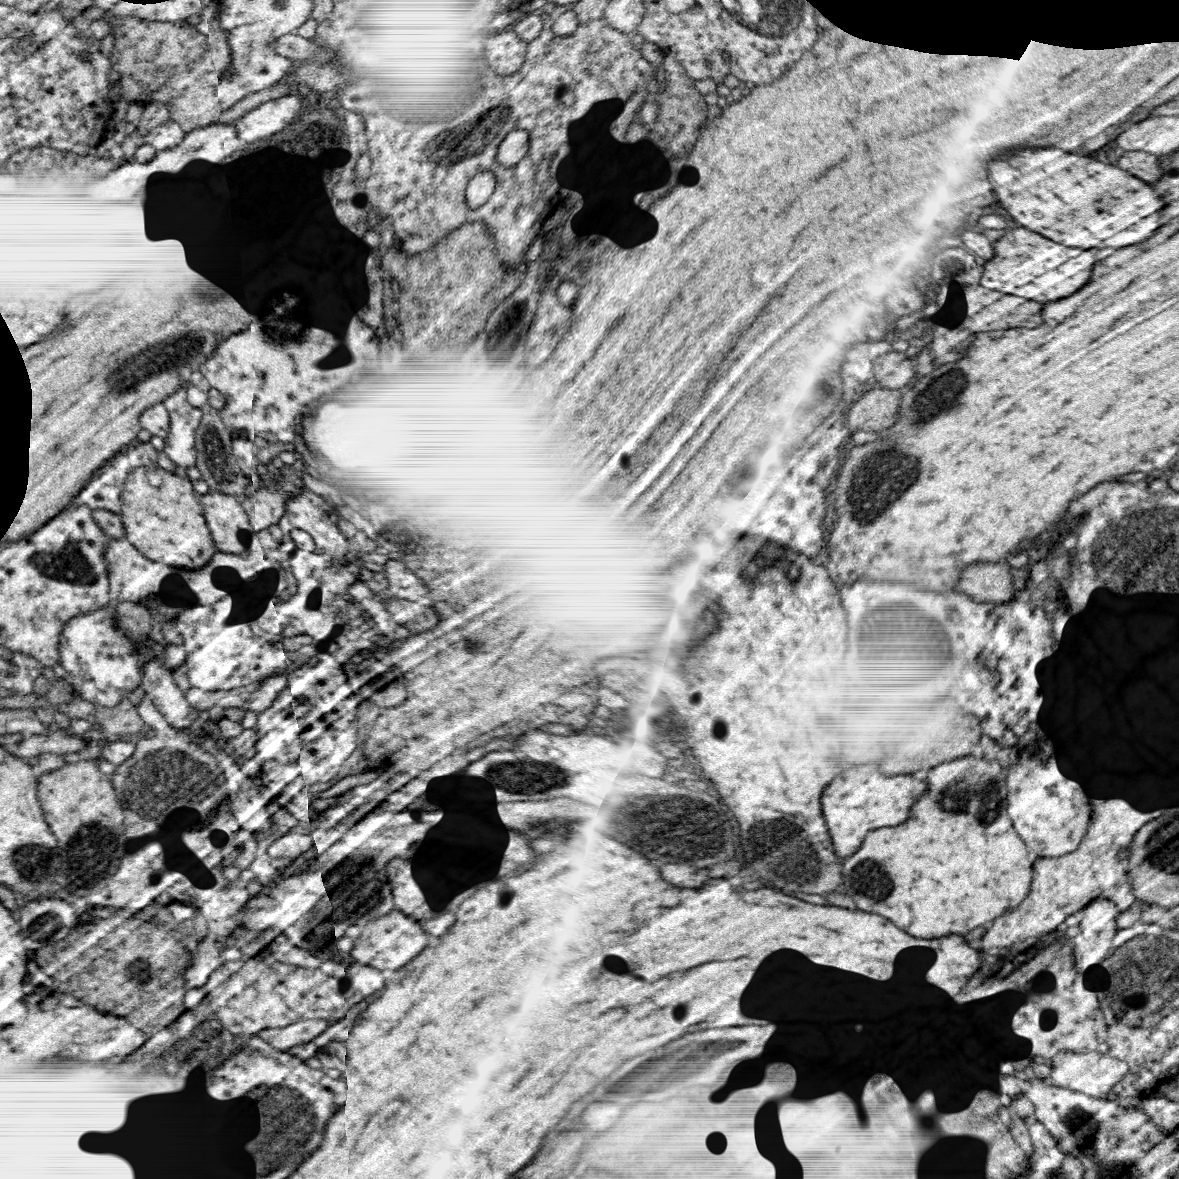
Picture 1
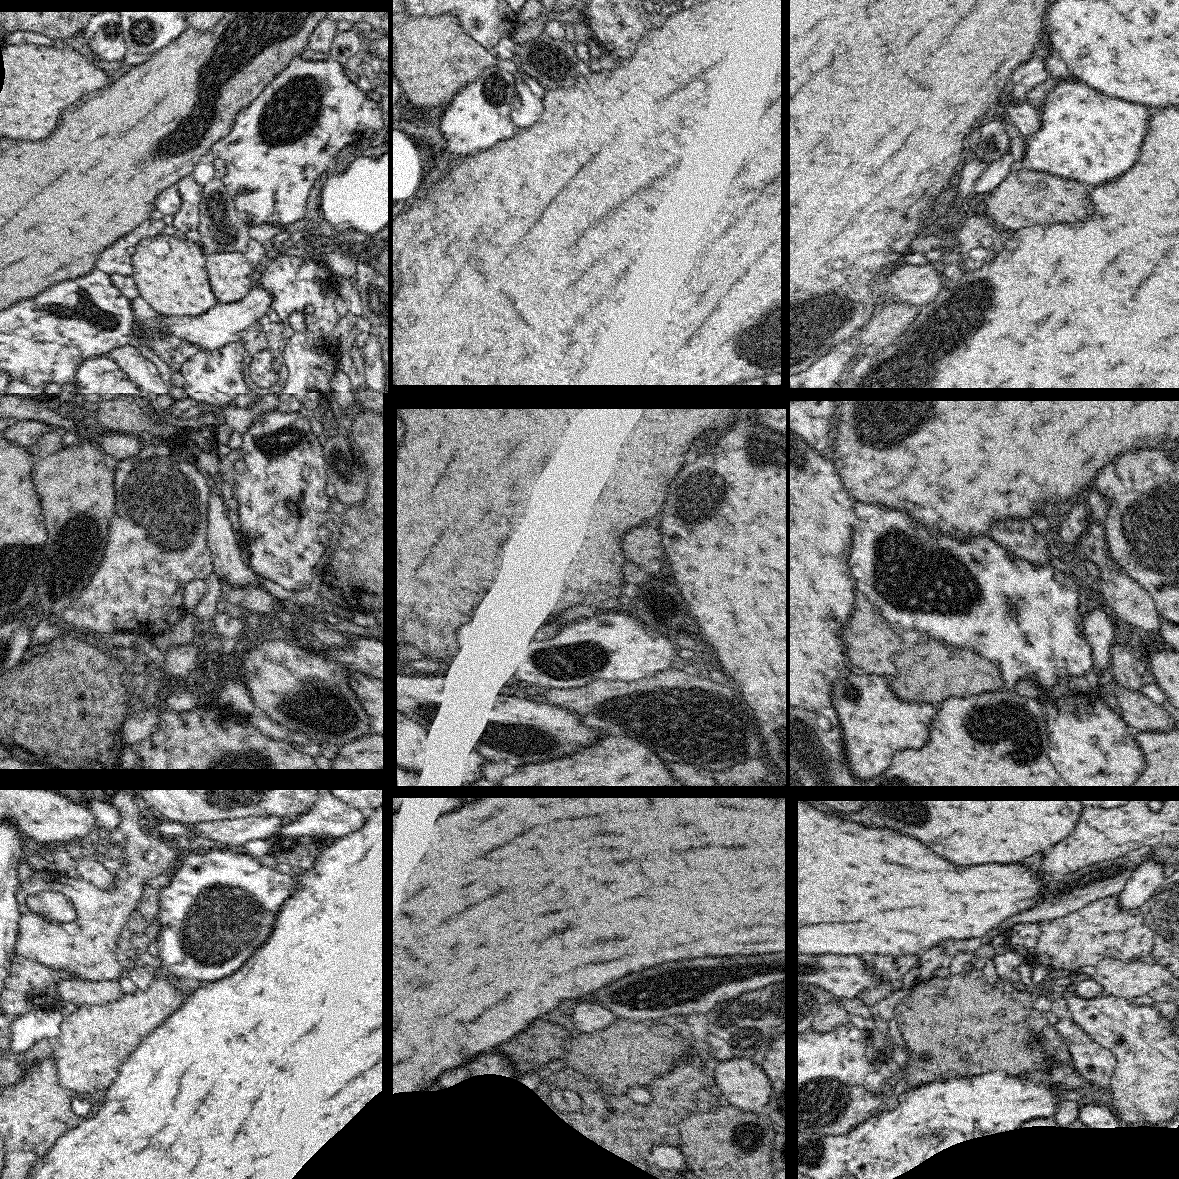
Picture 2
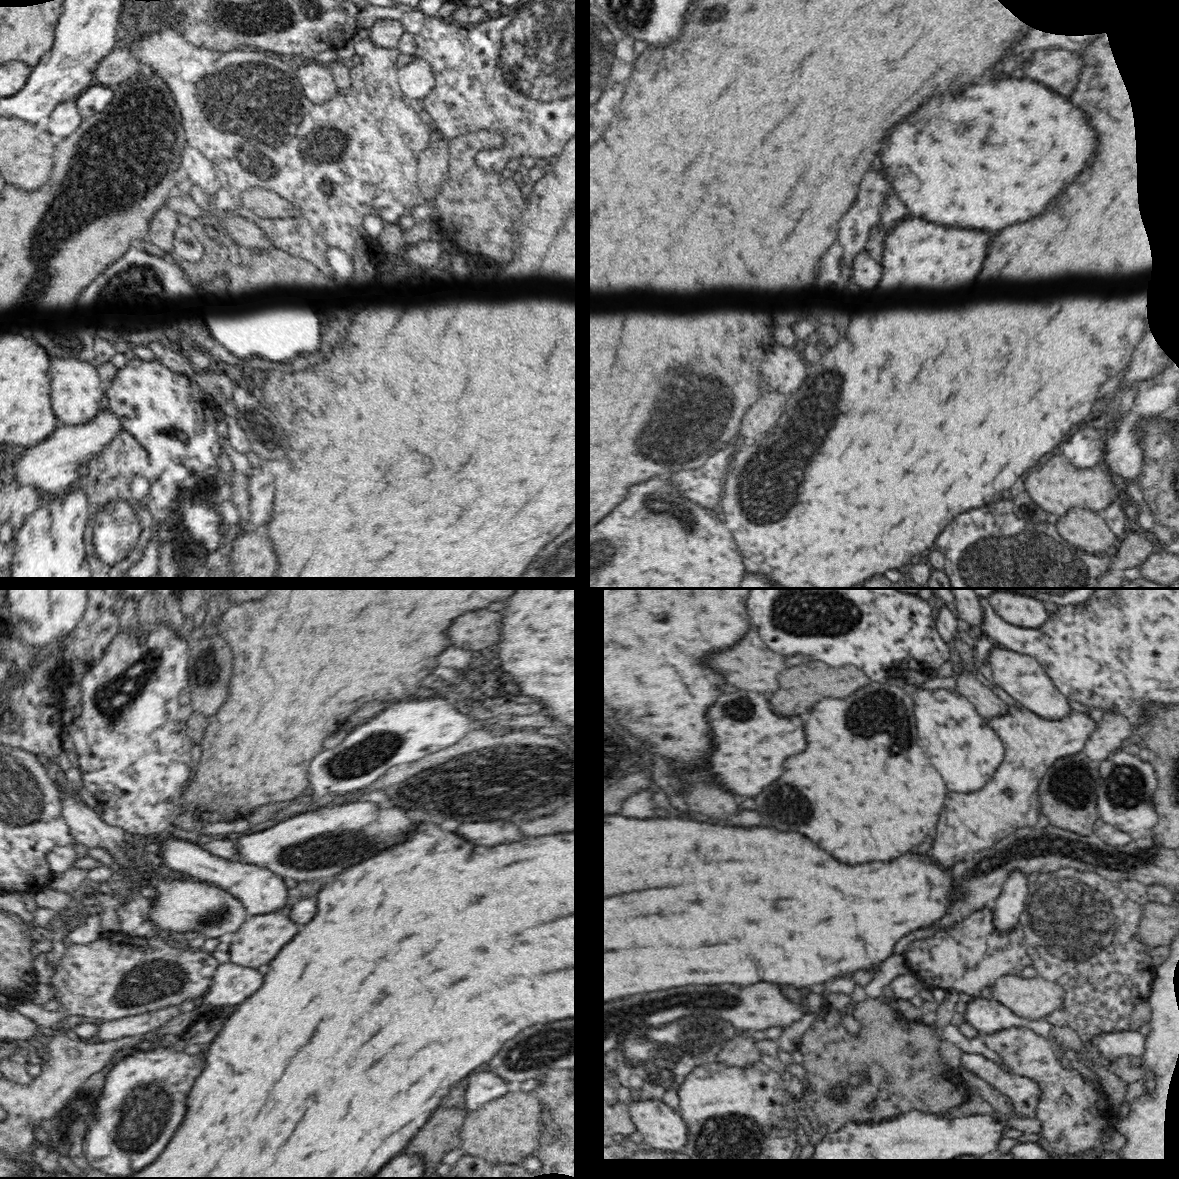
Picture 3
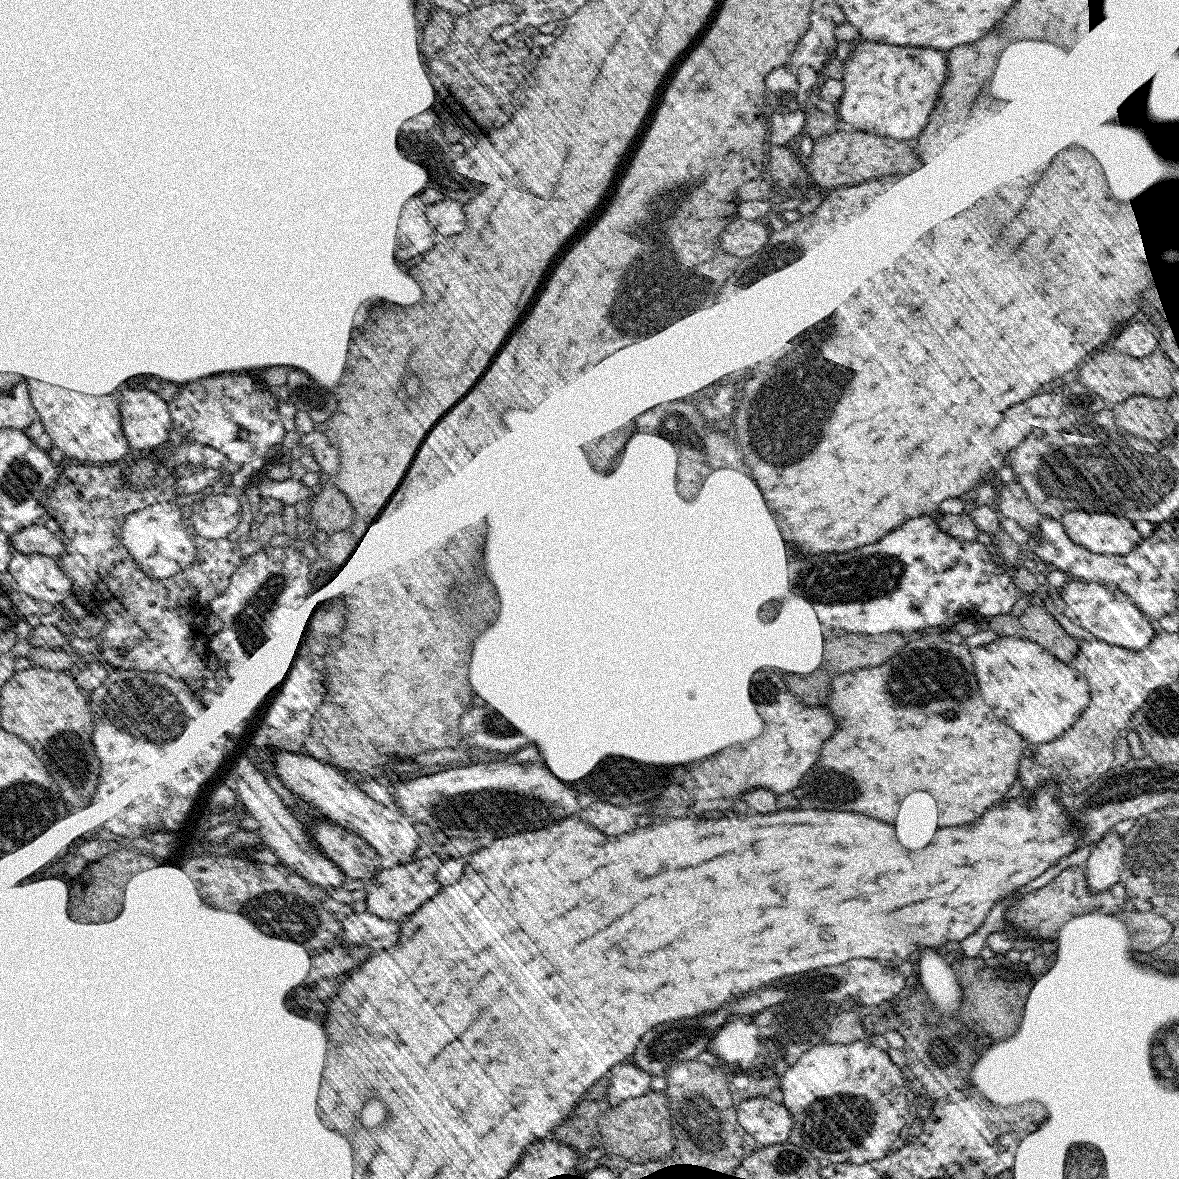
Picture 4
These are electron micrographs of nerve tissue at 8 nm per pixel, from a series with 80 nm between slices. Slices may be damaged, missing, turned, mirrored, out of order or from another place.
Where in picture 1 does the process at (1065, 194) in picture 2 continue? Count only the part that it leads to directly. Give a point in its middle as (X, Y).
(982, 310)

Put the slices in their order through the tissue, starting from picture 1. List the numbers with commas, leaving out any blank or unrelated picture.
1, 2, 3, 4

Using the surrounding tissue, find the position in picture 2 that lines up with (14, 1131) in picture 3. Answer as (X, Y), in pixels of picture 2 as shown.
(91, 931)

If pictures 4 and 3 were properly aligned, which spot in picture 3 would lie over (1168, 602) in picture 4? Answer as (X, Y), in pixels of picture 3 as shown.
(1081, 680)

